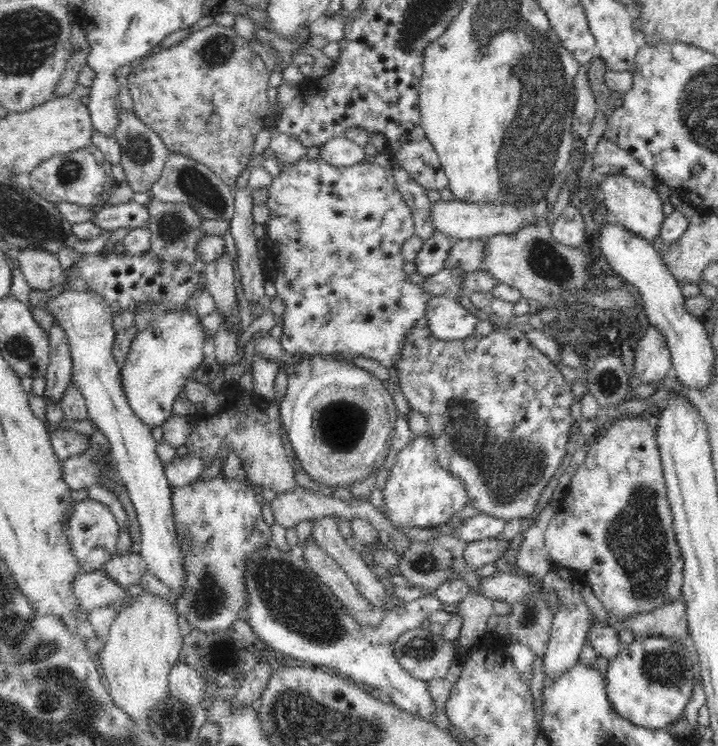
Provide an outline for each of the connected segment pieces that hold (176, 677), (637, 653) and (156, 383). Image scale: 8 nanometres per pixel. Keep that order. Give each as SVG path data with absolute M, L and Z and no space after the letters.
M178 660L170 669L168 680L169 692L182 701L184 707L190 708L203 702L206 694L205 679L190 665Z
M650 637L636 638L631 644L621 647L620 654L609 661L606 672L606 695L618 715L636 726L650 729L668 728L672 722L684 718L684 710L692 698L694 676L698 674L692 654L676 638Z
M174 311L161 314L148 328L140 331L132 340L128 358L124 366L120 367L120 379L124 385L126 399L132 407L132 411L151 427L164 424L172 415L174 400L180 396L185 387L186 381L192 376L192 371L196 370L204 362L204 346L206 346L206 330L202 327L200 316L192 311Z

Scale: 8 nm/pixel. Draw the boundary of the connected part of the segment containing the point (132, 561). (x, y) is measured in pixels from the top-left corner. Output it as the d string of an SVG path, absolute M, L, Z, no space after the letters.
M130 550L125 554L116 553L102 569L114 582L127 589L133 584L139 584L147 571L147 564L142 560L142 555Z

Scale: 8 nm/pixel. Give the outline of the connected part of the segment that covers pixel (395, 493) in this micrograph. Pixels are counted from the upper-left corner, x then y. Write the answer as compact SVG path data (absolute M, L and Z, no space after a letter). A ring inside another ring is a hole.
M430 433L425 436L414 435L399 452L382 493L387 509L383 514L397 530L409 526L442 526L470 502L462 480L452 477L436 460L434 441Z

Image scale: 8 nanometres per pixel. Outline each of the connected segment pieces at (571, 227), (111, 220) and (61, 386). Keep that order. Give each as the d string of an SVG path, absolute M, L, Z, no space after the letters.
M568 205L551 226L552 236L568 247L578 247L586 240L584 216L573 205Z
M128 201L127 203L106 205L101 207L94 220L90 220L103 230L113 231L120 228L128 228L129 231L134 228L144 228L149 224L149 207Z
M53 323L49 328L50 364L48 364L45 378L45 402L60 402L64 390L68 390L68 384L72 382L72 355L68 346L68 335L64 329Z

